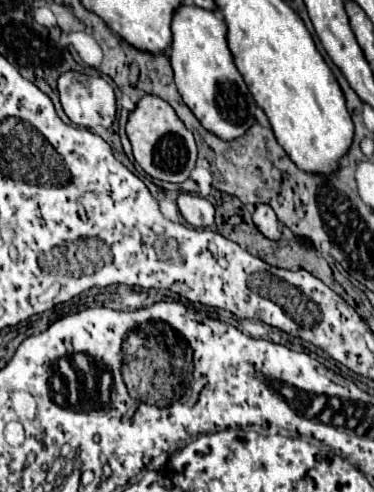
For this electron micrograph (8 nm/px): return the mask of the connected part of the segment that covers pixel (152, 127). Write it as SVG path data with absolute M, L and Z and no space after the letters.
M145 95L137 103L135 111L129 115L127 137L133 145L135 161L153 179L169 183L183 183L185 179L189 179L197 159L197 145L193 133L183 125L183 121L177 117L177 113L167 101L157 95Z

